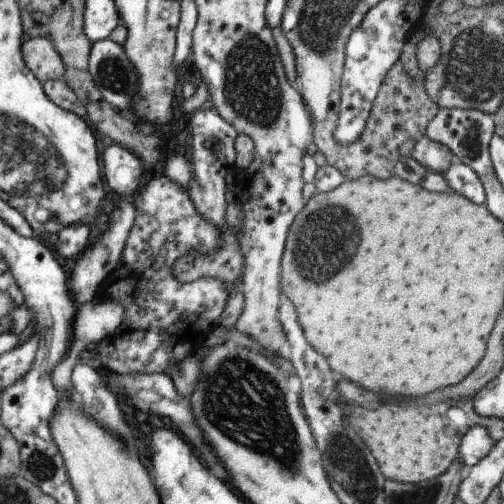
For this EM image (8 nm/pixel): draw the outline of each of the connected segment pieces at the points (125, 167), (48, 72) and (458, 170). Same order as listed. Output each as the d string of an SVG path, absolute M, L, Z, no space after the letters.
M115 143L107 144L101 154L105 162L105 182L117 196L130 198L139 186L141 163L131 151Z
M25 37L25 46L21 46L21 54L25 54L25 66L33 70L41 82L64 78L64 63L45 37Z
M454 160L453 164L447 168L447 172L442 175L451 191L464 195L471 202L483 205L485 202L484 188L475 172L467 165Z

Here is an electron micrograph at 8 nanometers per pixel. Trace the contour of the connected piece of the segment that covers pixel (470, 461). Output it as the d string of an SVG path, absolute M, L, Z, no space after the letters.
M479 424L469 428L464 434L459 446L459 462L465 464L466 469L479 462L488 452L494 442L489 437L487 430Z

